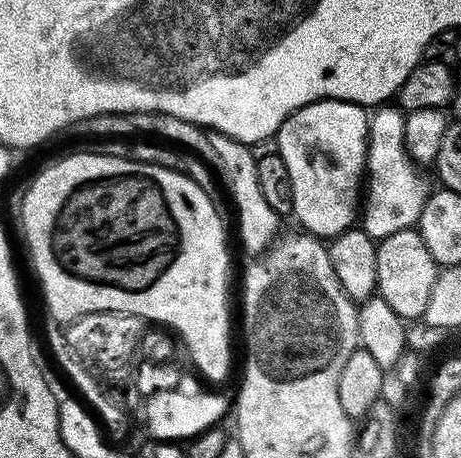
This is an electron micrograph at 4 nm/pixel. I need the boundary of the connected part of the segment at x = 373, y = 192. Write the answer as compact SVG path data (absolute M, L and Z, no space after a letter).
M383 104L370 115L367 124L365 201L361 206L361 228L370 238L382 240L393 232L412 229L423 206L433 193L424 171L405 148L405 114L398 105Z

